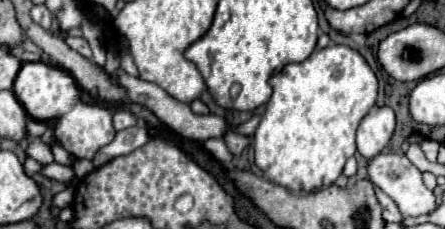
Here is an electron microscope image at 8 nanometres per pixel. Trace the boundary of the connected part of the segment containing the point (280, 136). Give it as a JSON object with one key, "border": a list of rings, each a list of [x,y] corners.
{"border":[[[329,45],[329,47],[321,49],[321,51],[315,51],[311,57],[307,57],[307,59],[301,61],[301,63],[289,63],[289,65],[283,67],[279,73],[275,73],[269,83],[271,83],[271,87],[273,87],[273,95],[271,95],[271,99],[269,99],[269,103],[267,103],[267,109],[265,109],[265,113],[263,113],[263,119],[261,119],[261,123],[259,123],[259,127],[257,127],[255,135],[253,135],[255,165],[263,171],[263,177],[265,177],[267,181],[271,181],[271,183],[275,183],[275,185],[281,185],[281,187],[285,187],[285,189],[291,189],[291,191],[303,191],[303,189],[305,189],[303,183],[319,183],[319,189],[333,185],[335,179],[343,173],[345,161],[347,161],[349,157],[353,157],[355,151],[357,151],[357,147],[355,147],[355,133],[357,133],[357,127],[359,127],[361,119],[363,119],[363,117],[369,113],[369,109],[375,105],[375,99],[377,99],[377,77],[375,77],[375,73],[369,69],[369,65],[365,63],[365,59],[363,59],[357,51],[353,51],[351,47],[347,47],[347,45]]]}

